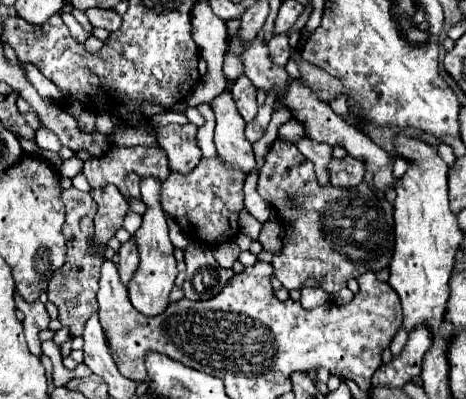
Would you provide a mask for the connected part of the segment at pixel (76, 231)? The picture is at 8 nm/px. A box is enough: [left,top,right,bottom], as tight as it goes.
[48,187,104,336]

